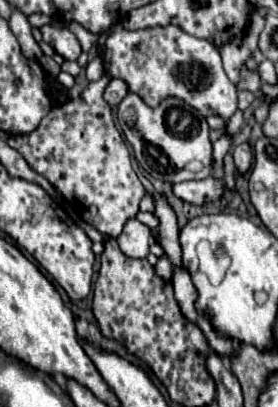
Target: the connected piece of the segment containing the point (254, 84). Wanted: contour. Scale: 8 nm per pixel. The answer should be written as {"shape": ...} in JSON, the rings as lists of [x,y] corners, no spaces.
{"shape":[[[246,67],[242,69],[242,79],[238,83],[238,89],[246,89],[246,91],[258,91],[260,89],[260,77],[258,73],[250,73]]]}

